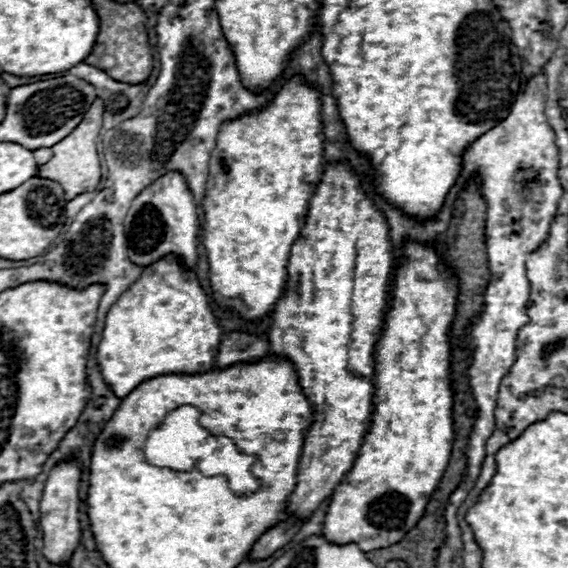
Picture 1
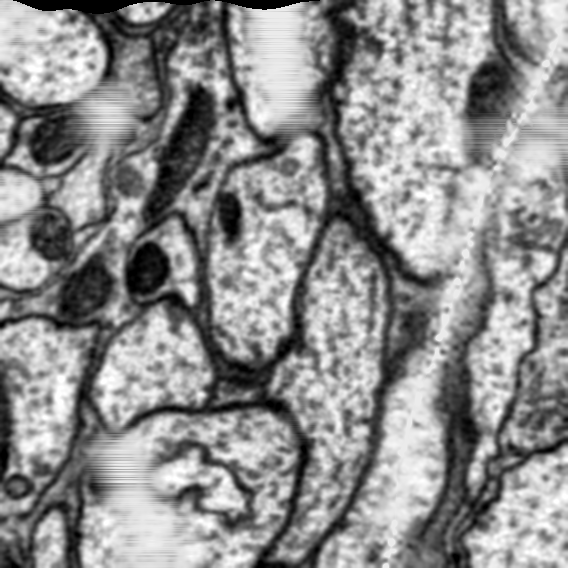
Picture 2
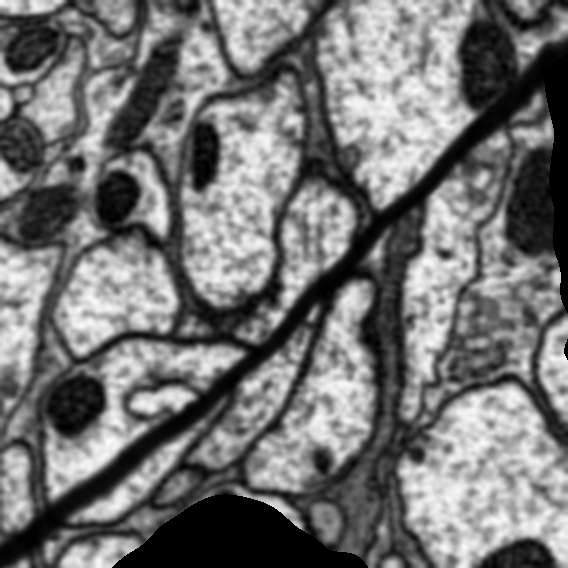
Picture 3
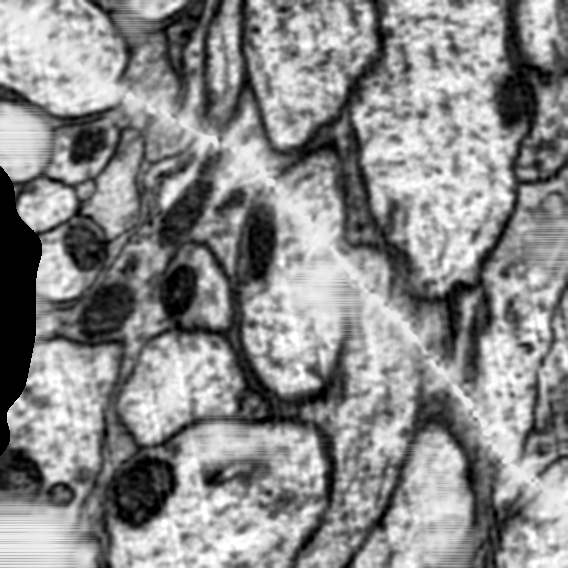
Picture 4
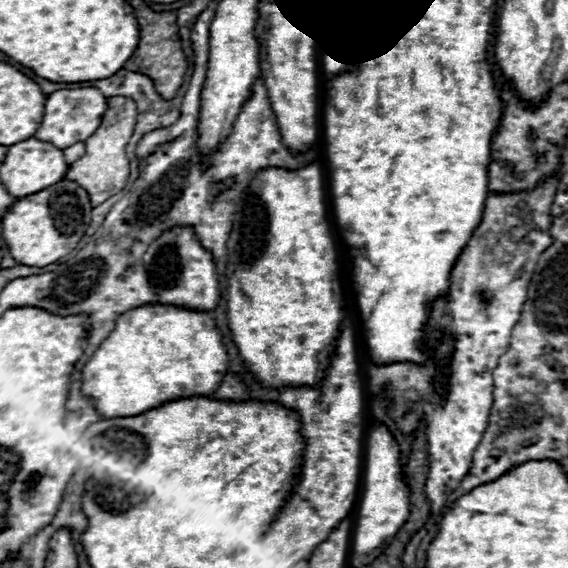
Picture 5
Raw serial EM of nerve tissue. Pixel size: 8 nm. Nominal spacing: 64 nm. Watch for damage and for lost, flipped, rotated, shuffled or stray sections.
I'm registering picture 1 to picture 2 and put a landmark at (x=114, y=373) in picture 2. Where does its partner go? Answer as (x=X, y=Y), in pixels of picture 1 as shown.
(x=115, y=341)

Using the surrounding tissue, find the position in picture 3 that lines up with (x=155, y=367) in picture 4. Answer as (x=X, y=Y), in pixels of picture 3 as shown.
(x=88, y=281)

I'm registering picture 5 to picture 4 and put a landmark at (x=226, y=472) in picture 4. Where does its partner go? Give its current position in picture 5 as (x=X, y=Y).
(x=202, y=444)

